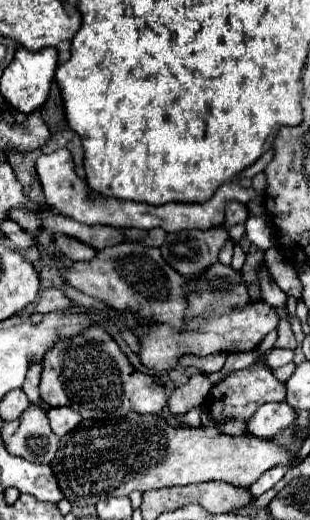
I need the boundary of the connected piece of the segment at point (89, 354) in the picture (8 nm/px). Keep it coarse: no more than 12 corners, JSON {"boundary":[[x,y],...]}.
{"boundary":[[103,326],[61,338],[39,392],[83,418],[157,414],[163,386]]}

